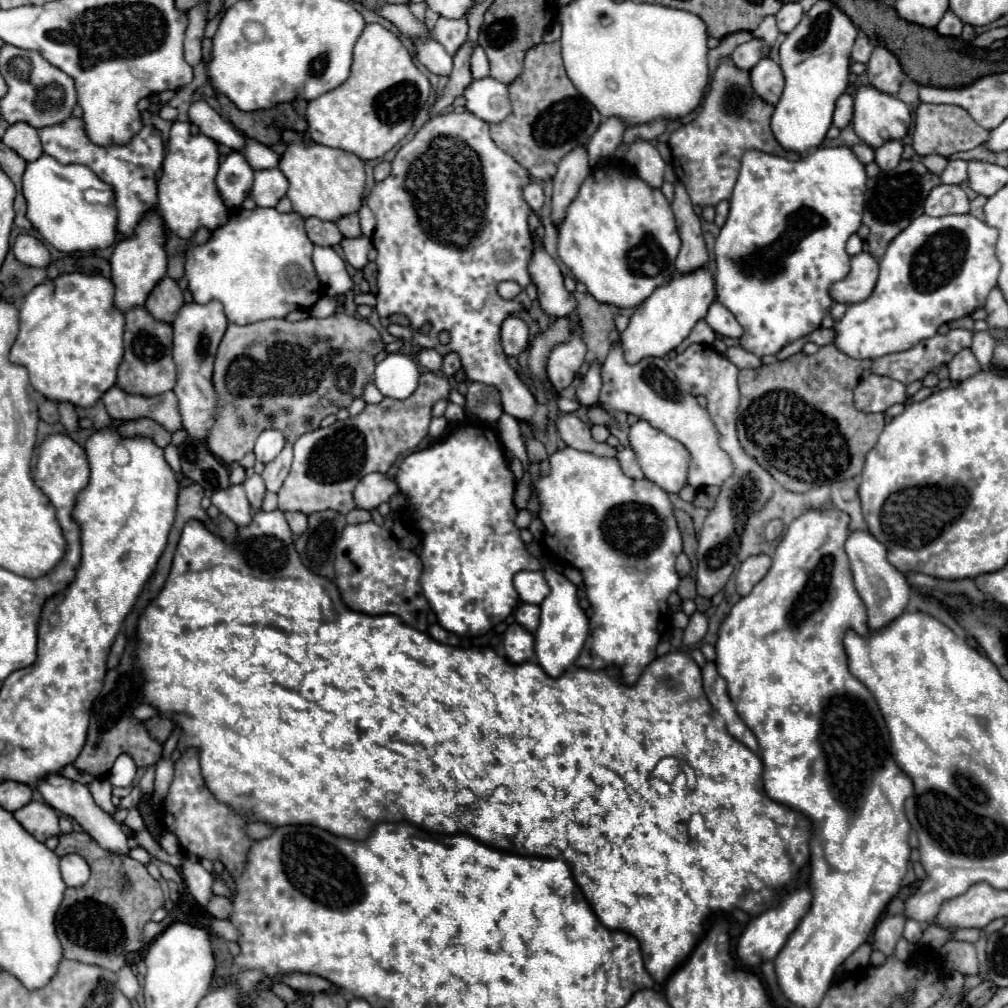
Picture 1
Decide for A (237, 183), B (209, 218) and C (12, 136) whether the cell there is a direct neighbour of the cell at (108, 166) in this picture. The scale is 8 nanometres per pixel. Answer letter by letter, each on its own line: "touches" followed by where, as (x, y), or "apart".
A: apart
B: touches (158, 176)
C: touches (40, 141)

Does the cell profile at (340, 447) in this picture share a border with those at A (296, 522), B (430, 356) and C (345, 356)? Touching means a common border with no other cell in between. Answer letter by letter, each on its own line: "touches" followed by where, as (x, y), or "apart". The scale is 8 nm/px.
A: touches (296, 511)
B: touches (432, 370)
C: touches (306, 432)

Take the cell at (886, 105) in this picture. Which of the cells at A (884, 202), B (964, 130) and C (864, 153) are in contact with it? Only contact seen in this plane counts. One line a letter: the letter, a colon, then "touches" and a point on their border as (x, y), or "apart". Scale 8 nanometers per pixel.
A: apart
B: touches (912, 122)
C: touches (868, 144)

